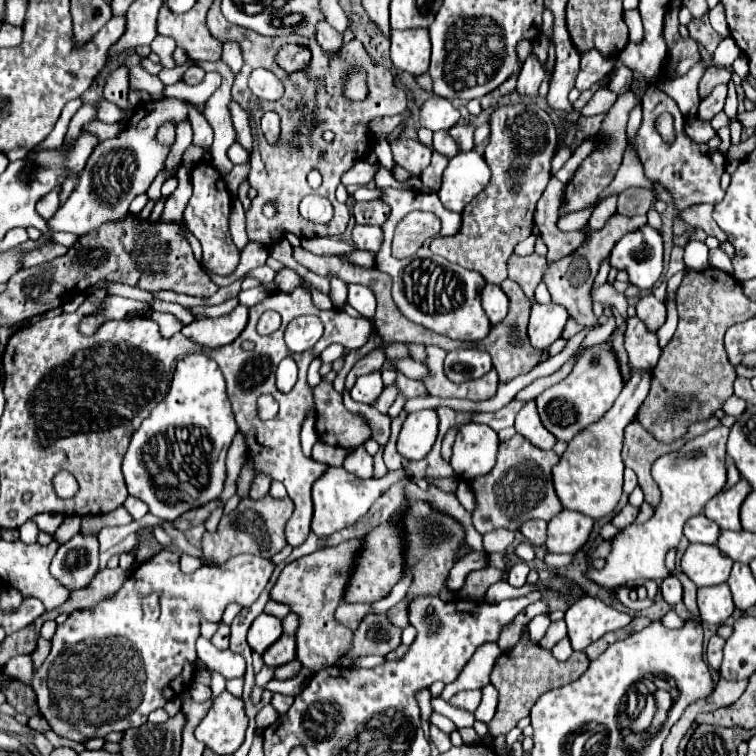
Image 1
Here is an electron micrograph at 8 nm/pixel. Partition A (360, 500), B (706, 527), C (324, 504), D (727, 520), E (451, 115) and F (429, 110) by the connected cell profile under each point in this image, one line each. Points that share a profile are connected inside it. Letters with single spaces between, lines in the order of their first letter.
A C
B
D
E F

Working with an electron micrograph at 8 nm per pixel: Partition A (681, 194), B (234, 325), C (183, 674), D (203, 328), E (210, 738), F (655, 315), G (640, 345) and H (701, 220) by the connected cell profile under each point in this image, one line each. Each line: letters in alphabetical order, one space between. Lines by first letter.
A
B D
C
E
F
G
H

